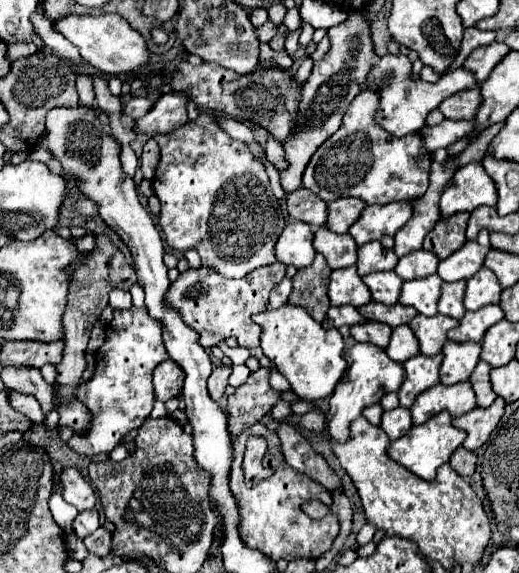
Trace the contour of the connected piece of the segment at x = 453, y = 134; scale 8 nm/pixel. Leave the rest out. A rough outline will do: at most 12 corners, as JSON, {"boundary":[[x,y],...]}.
{"boundary":[[451,121],[421,129],[425,147],[435,151],[459,139],[473,139],[475,121]]}

